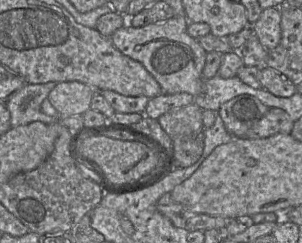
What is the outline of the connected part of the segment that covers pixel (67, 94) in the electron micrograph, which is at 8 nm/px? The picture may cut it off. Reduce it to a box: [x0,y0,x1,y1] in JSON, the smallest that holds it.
[48,82,96,119]

